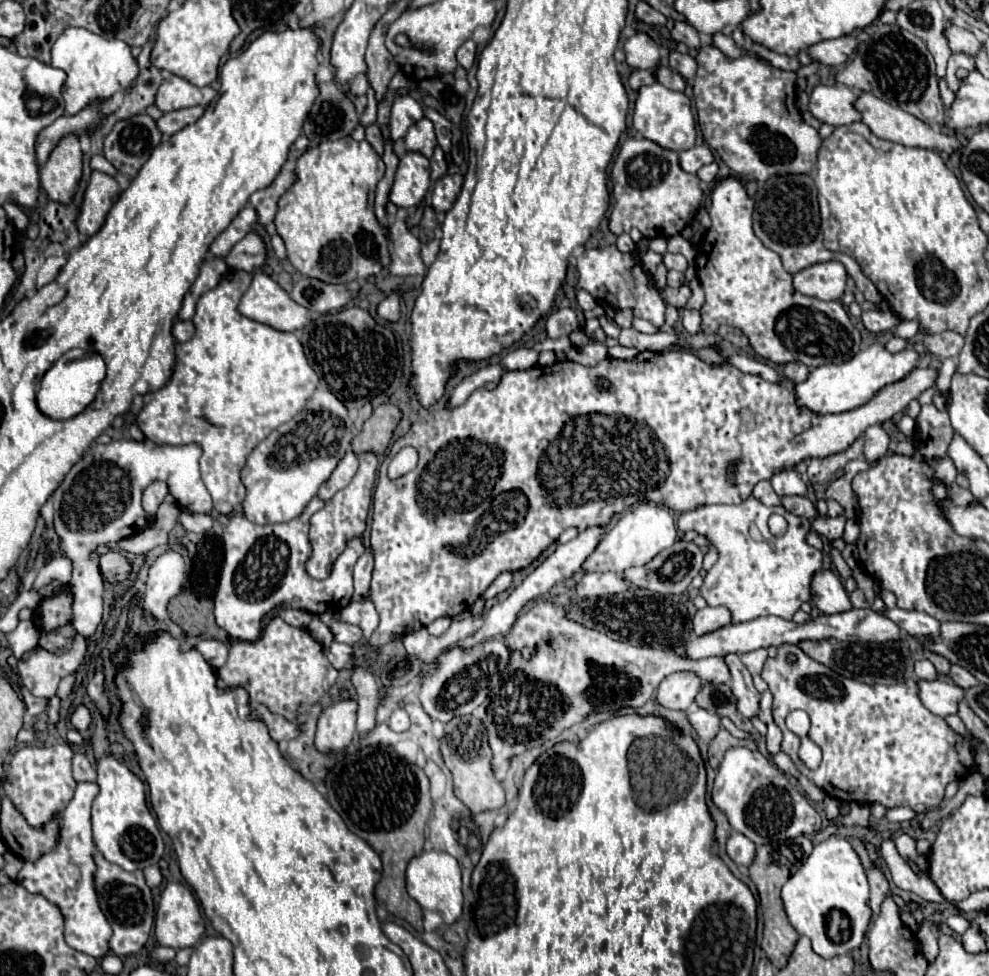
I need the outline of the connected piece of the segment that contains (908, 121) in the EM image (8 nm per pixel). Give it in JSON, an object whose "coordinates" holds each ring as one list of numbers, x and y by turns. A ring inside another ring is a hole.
{"coordinates":[[858,92,858,98,854,102,854,108,862,114,862,122,872,130,872,134,876,134,878,138,884,140,892,140,904,146,920,146,920,148,934,148,934,150,944,150,944,152,954,152,958,148,956,138,942,134,940,130,934,130,930,126,926,126,922,120,914,118,912,114,900,110,898,106,892,106,880,98,876,98,870,92]]}

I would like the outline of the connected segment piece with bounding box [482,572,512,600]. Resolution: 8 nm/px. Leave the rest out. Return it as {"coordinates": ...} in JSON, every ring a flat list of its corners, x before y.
{"coordinates":[[502,572,502,574,488,586,488,590,482,594,482,600,490,600,490,598,494,598,496,594,508,590,510,584,512,584,512,574,510,574,510,572]]}

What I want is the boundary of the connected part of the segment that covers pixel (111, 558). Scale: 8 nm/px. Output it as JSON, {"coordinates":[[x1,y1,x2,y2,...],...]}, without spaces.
{"coordinates":[[106,552,100,556,100,570,108,582,122,582,130,572,130,562,120,552]]}

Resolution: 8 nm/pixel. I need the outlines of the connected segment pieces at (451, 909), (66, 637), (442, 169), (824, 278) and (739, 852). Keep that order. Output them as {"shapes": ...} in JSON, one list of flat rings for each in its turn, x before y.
{"shapes":[[[430,850,430,852,422,852,420,856,414,856,408,862,406,888,408,888,408,894,422,908,438,912,446,924,452,924,460,918,462,914,462,874,460,874,458,860,454,856,446,852,438,852,438,850]],[[68,622,66,626,62,626,62,630,52,630,50,634,40,634,38,644,44,646,52,654,66,654,66,650,70,650,70,646,72,646,74,636,76,636,76,630]],[[436,146,433,156,430,158,430,178,432,182,440,179,447,173,448,166,445,153,440,146]],[[822,262,794,274,794,288,818,300,840,300,846,288,846,268,840,262]],[[732,832,728,836,726,852,738,866,750,866,750,862,754,860,754,844,740,832]]]}

